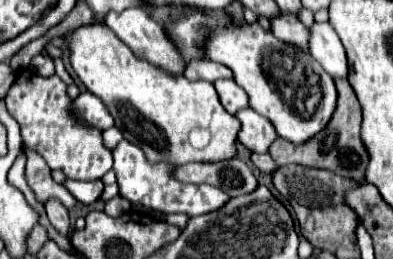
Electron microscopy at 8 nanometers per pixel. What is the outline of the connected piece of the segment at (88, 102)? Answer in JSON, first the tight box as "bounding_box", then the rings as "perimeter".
{"bounding_box":[74,92,114,130],"perimeter":[[[82,92],[74,100],[74,110],[88,124],[92,124],[92,126],[96,126],[100,130],[106,130],[106,128],[114,126],[112,114],[108,112],[108,108],[104,108],[104,102],[98,96],[92,96],[92,92]]]}

